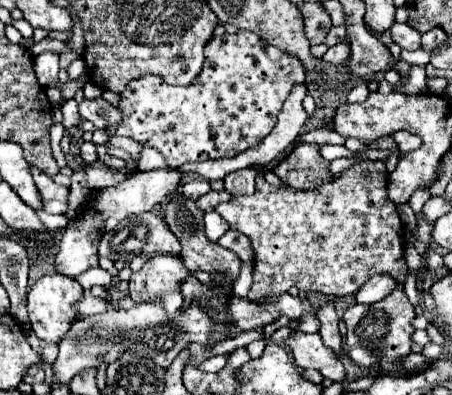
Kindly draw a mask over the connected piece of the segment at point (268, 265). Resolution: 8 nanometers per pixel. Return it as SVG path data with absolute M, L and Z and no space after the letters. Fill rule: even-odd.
M361 160L357 166L341 172L331 184L323 184L319 190L299 192L289 186L271 186L259 174L255 194L219 204L215 210L231 224L231 230L253 240L251 246L257 254L257 266L253 268L253 286L247 300L257 302L269 294L283 294L291 286L297 286L303 292L313 290L333 296L351 296L379 272L391 272L399 286L403 286L407 274L407 262L403 258L403 222L395 202L387 196L387 176L383 160Z

